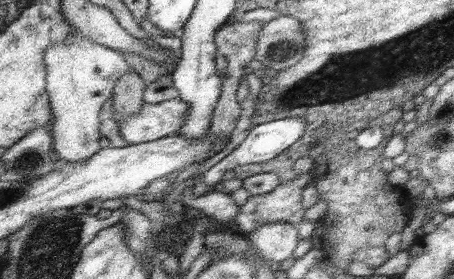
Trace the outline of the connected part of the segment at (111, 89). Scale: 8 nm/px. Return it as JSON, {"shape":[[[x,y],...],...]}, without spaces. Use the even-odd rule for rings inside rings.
{"shape":[[[76,28],[72,29],[70,38],[56,42],[44,55],[44,63],[47,66],[47,98],[51,100],[52,115],[54,120],[51,123],[53,130],[54,150],[60,158],[67,162],[87,162],[95,157],[101,150],[99,140],[102,137],[99,128],[104,117],[100,114],[103,105],[115,94],[115,85],[122,74],[133,72],[134,68],[127,63],[120,52],[115,52],[100,43],[93,42],[87,35],[83,35]]]}

